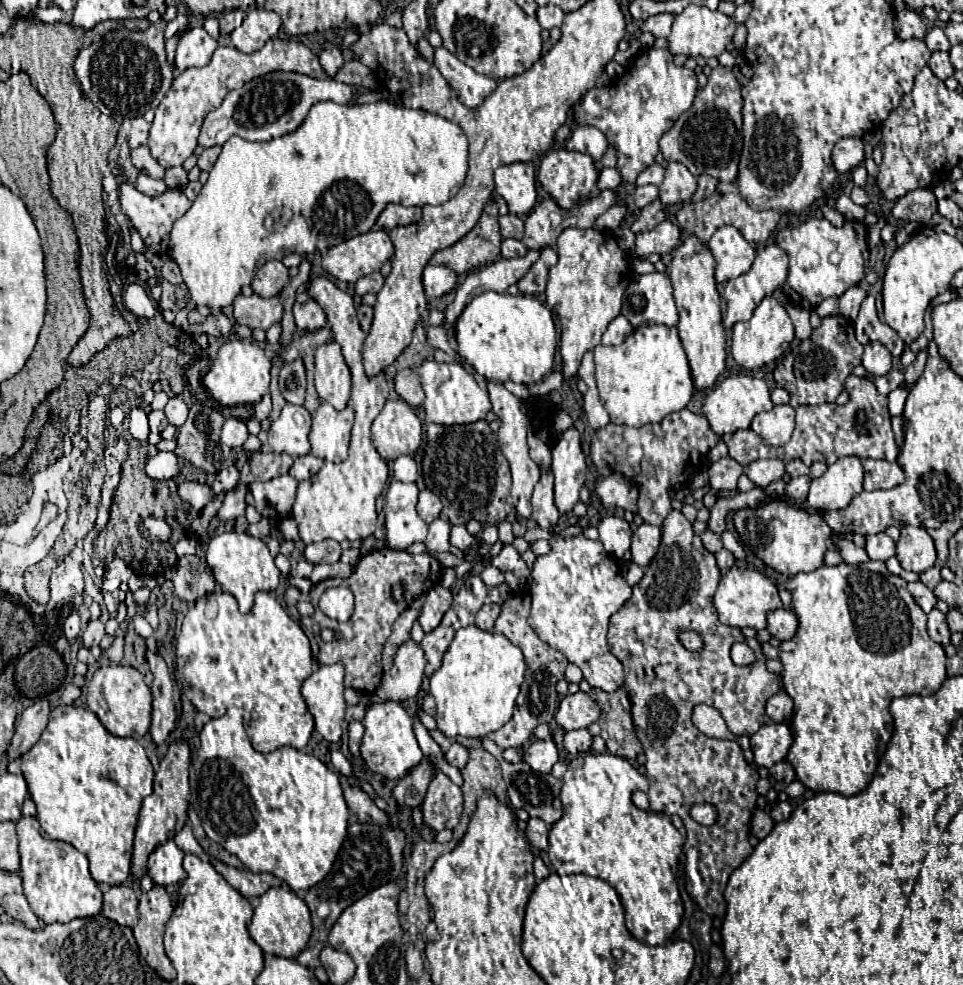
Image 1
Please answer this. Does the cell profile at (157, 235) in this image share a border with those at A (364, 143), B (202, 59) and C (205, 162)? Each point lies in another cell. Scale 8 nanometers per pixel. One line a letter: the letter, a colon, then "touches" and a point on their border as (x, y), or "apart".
A: touches (173, 224)
B: apart
C: apart

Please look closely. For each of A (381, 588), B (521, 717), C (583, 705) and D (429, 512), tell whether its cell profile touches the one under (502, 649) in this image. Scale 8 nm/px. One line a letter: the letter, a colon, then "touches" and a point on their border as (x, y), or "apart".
A: apart
B: touches (523, 678)
C: apart
D: apart

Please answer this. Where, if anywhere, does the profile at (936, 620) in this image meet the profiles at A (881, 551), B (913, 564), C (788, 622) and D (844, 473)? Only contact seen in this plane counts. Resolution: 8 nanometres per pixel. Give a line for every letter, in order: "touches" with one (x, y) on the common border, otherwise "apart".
A: apart
B: apart
C: apart
D: apart

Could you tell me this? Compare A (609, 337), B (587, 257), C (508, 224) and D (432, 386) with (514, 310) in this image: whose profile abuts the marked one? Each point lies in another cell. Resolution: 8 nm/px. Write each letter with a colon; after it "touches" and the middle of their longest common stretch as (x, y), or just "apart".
A: apart
B: touches (553, 313)
C: apart
D: touches (468, 367)

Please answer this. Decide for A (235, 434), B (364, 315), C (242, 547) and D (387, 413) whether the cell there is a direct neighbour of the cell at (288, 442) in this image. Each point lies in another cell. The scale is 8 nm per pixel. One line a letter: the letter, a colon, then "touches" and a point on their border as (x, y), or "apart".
A: apart
B: apart
C: apart
D: apart

